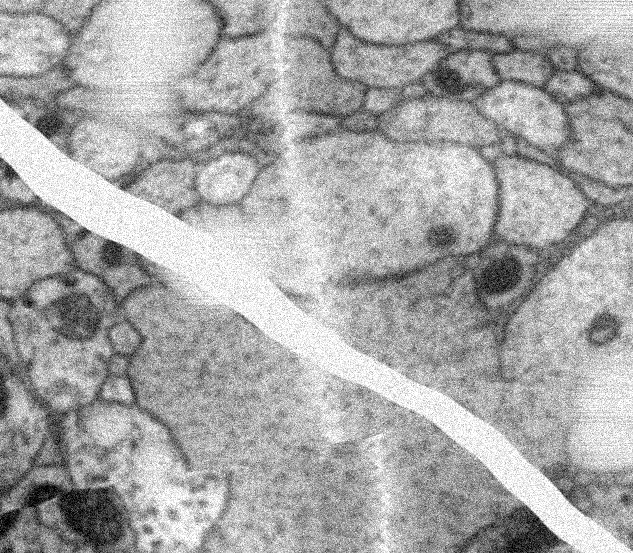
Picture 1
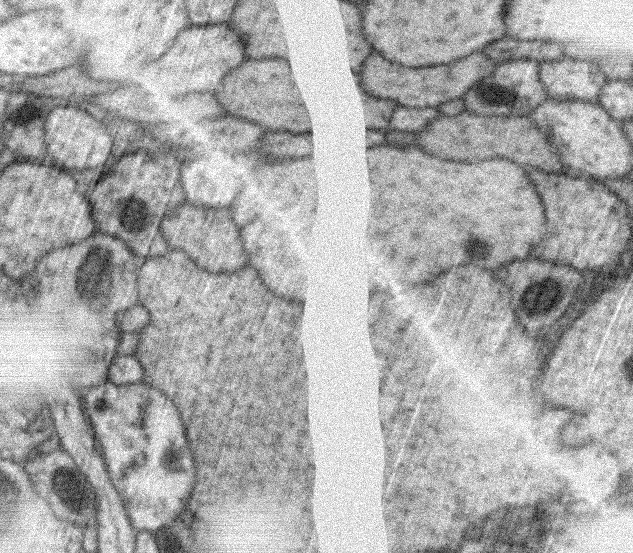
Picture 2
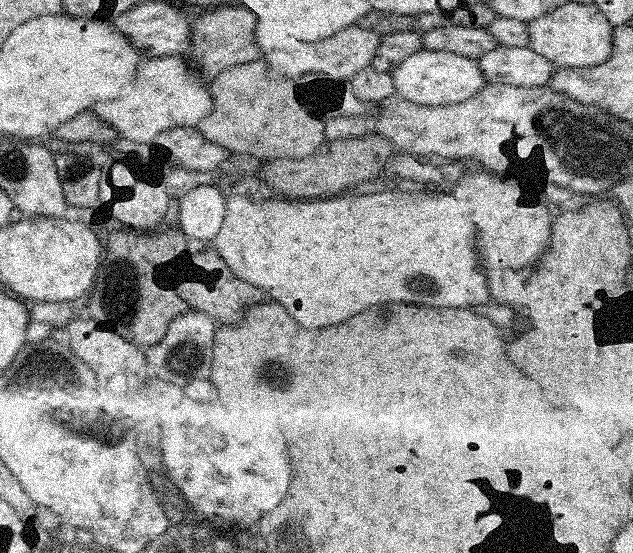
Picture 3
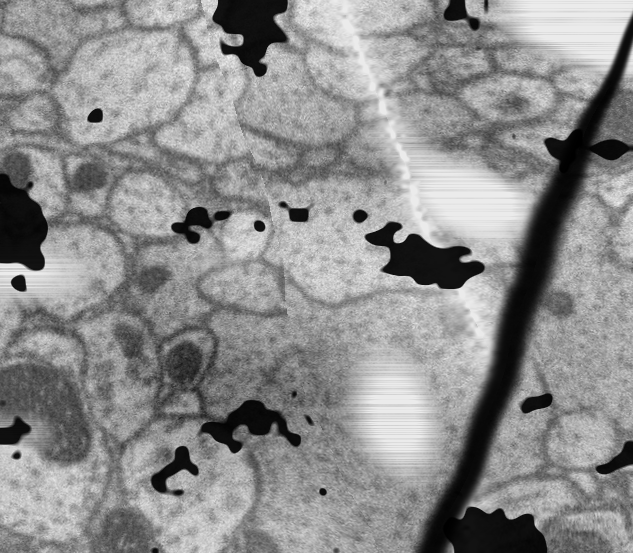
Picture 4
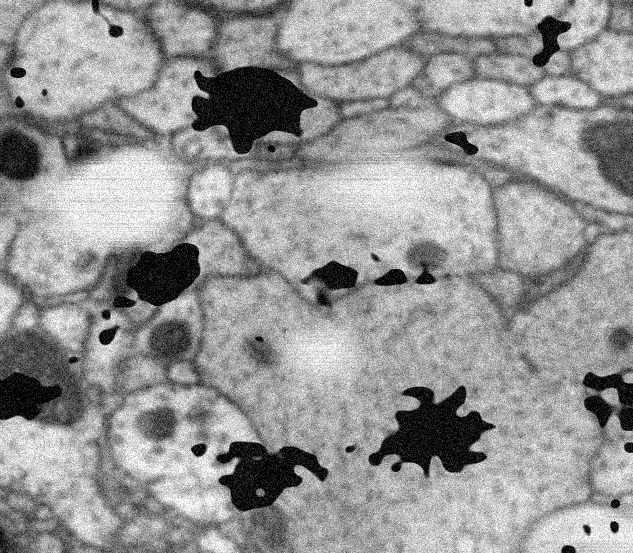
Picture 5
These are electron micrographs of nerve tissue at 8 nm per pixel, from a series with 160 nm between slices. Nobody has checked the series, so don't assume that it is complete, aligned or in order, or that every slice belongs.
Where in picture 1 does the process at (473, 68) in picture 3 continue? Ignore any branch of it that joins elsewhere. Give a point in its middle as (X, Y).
(522, 110)

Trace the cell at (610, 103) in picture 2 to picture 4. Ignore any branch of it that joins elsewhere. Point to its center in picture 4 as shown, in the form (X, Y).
(582, 81)

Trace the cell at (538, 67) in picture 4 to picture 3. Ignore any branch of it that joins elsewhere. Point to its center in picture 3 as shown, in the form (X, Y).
(471, 42)

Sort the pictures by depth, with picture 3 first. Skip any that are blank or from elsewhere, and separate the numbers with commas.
3, 5, 4, 1, 2

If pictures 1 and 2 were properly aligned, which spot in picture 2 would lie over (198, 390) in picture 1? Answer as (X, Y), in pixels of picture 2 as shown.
(216, 365)

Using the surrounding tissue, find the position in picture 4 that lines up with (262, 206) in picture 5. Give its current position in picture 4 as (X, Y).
(288, 225)

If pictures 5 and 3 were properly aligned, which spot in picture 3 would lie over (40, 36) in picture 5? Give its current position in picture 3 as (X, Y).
(33, 49)

